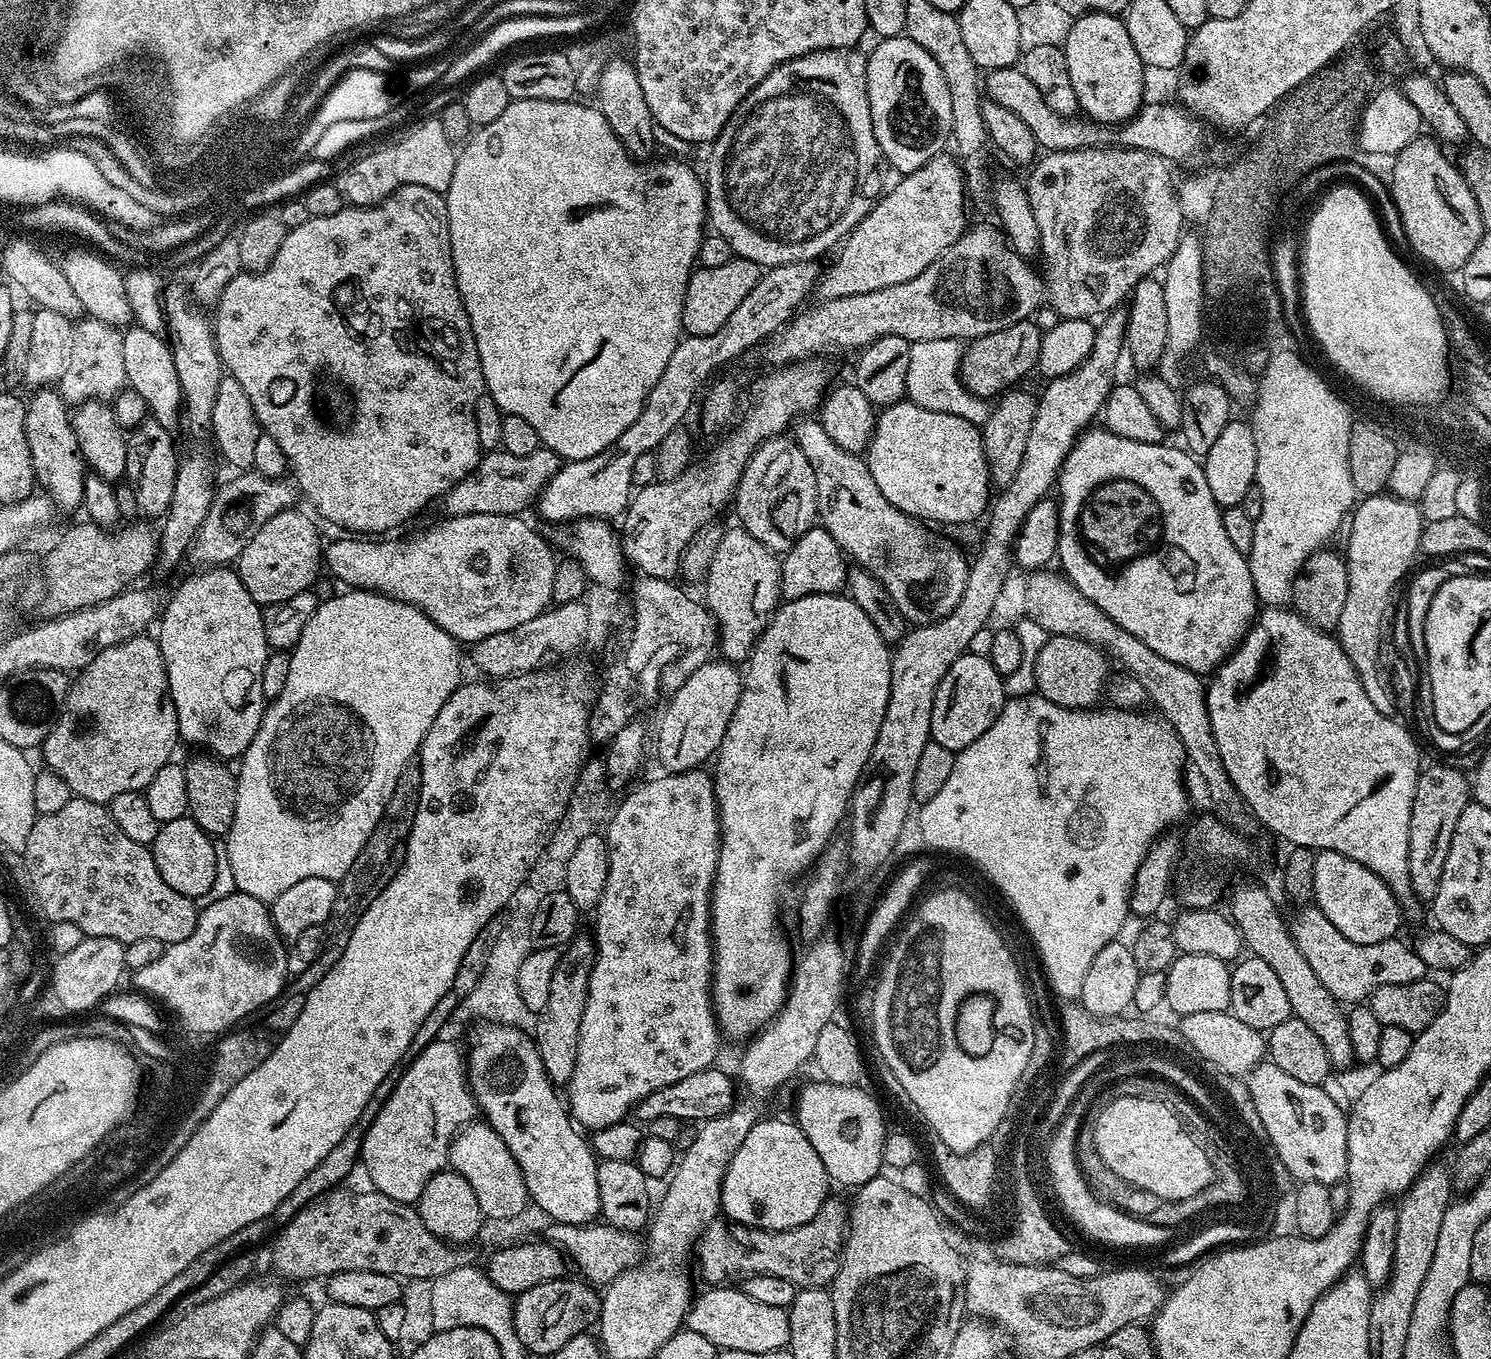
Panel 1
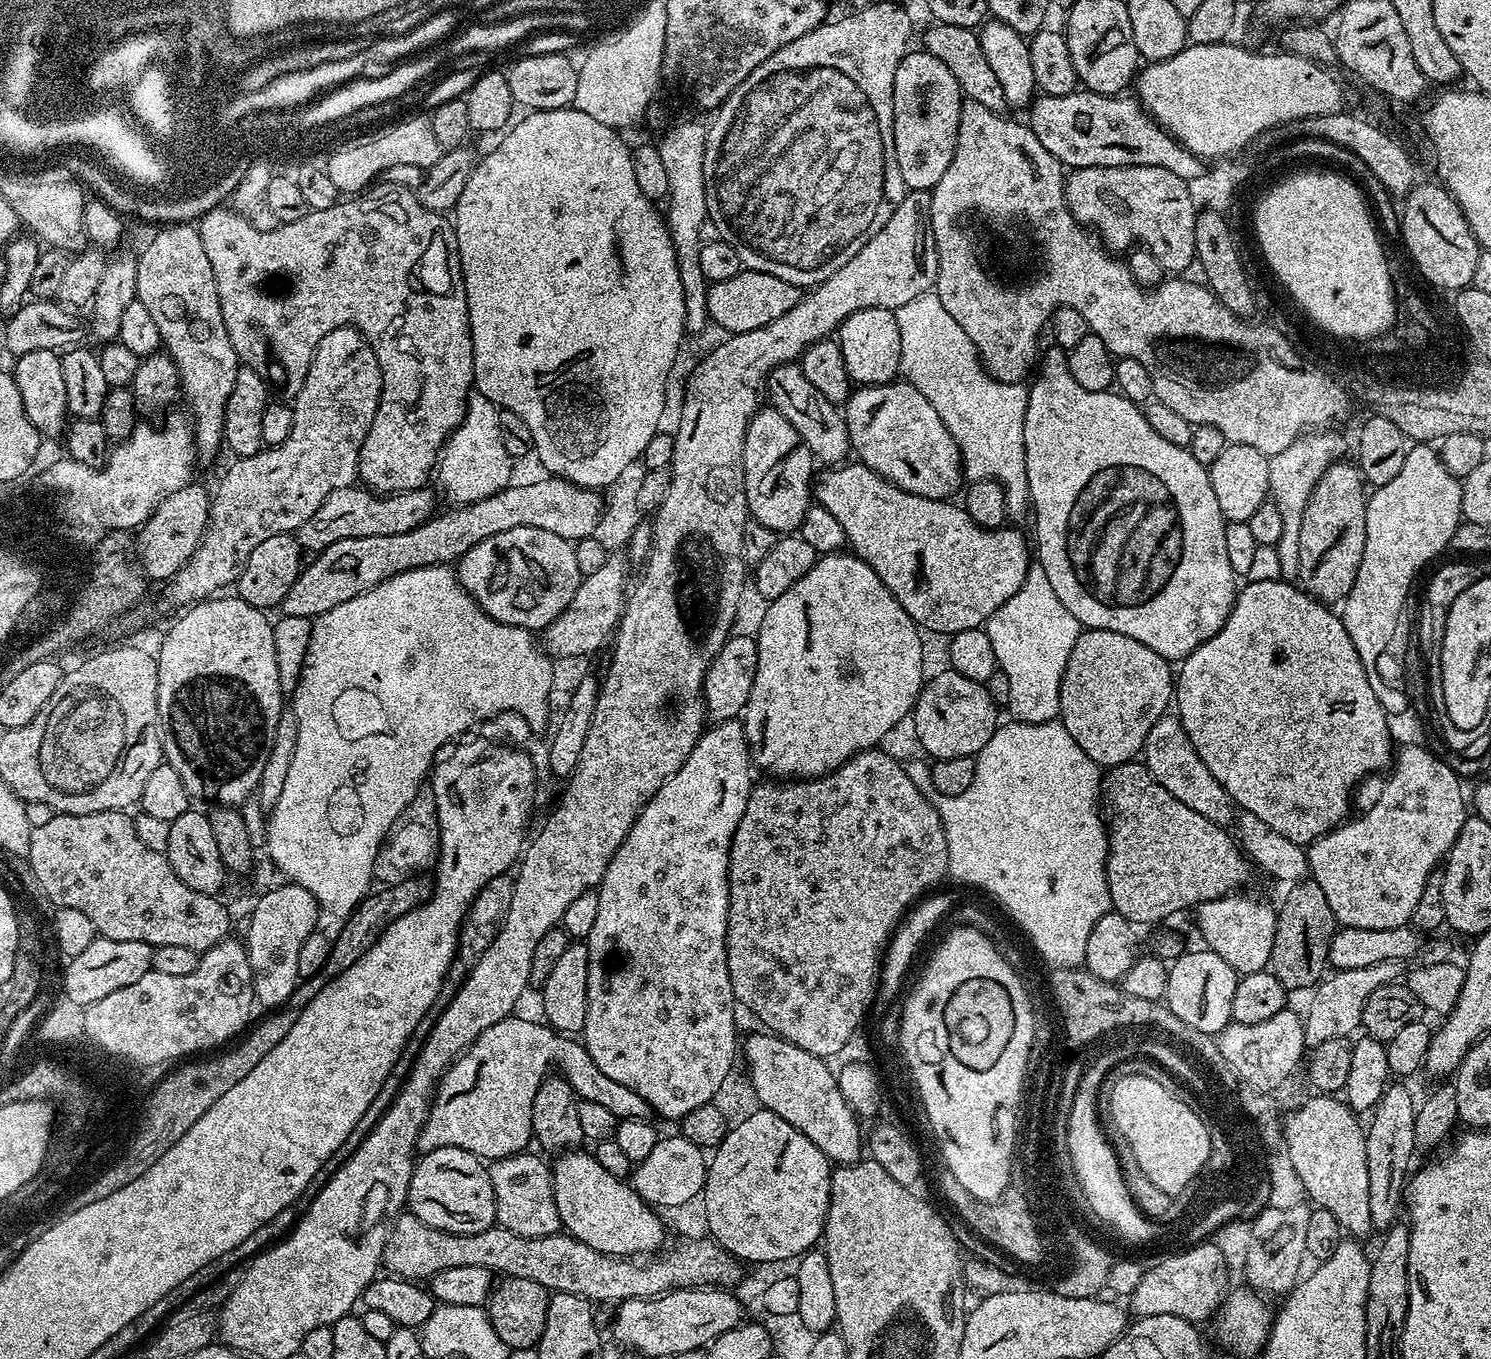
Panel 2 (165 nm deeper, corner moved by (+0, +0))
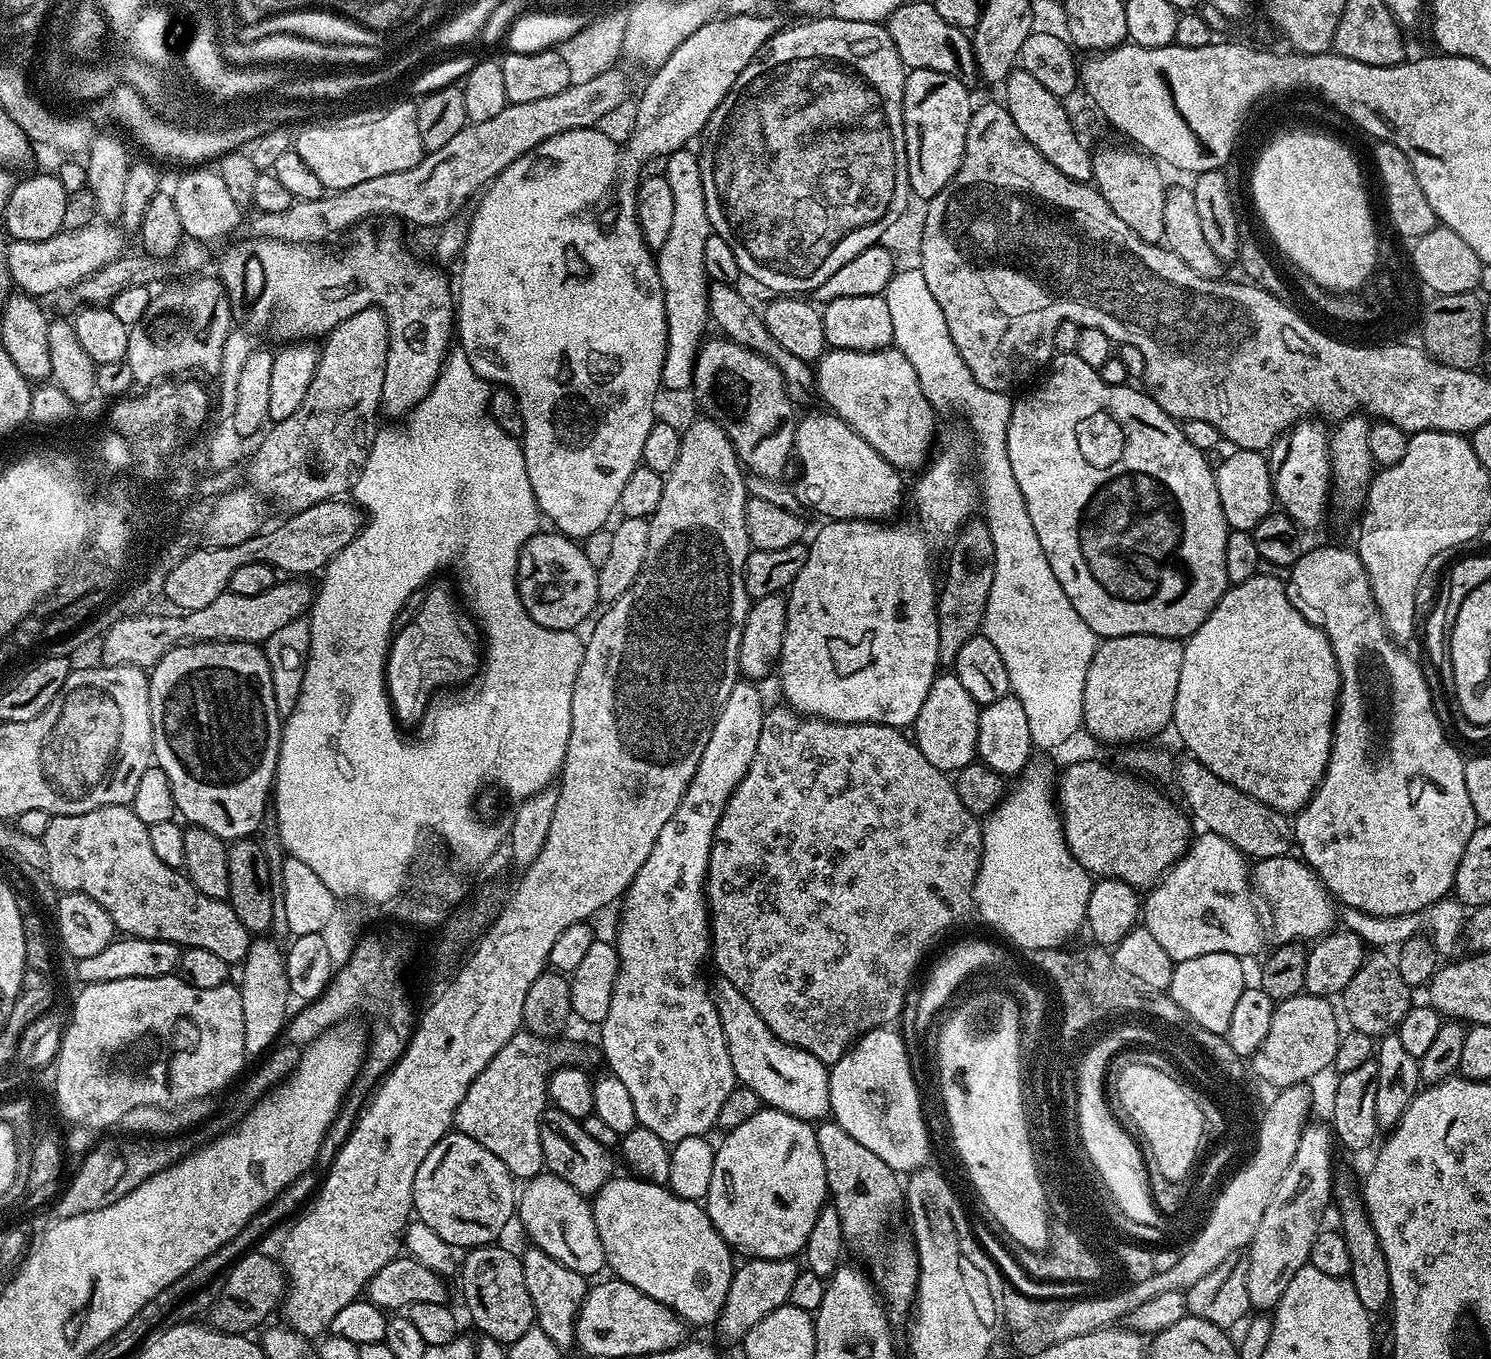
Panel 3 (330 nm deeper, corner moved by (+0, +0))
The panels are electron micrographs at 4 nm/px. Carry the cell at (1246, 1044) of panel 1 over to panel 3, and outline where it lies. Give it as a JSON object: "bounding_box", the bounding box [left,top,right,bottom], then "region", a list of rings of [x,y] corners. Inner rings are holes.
{"bounding_box":[1250,994,1342,1090],"region":[[[1307,994],[1277,1003],[1266,1042],[1262,1042],[1262,1046],[1258,1046],[1258,1050],[1250,1058],[1253,1073],[1257,1077],[1260,1075],[1265,1080],[1262,1080],[1265,1085],[1281,1090],[1295,1084],[1308,1084],[1319,1072],[1335,1065],[1341,1046],[1342,1029],[1336,1021],[1332,1003],[1329,997]]]}

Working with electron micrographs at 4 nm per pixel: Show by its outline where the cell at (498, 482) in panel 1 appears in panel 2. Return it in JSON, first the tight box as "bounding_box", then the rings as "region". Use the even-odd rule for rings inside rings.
{"bounding_box":[298,486,437,550],"region":[[[362,486],[334,490],[334,494],[330,494],[330,498],[326,498],[326,502],[322,502],[322,506],[318,506],[318,510],[314,510],[314,514],[310,514],[310,518],[306,518],[306,522],[302,522],[302,526],[298,530],[300,547],[304,550],[308,550],[308,548],[319,550],[344,538],[382,538],[390,534],[406,534],[432,519],[437,511],[436,496],[430,489],[431,487],[425,486],[395,494],[377,494]]]}

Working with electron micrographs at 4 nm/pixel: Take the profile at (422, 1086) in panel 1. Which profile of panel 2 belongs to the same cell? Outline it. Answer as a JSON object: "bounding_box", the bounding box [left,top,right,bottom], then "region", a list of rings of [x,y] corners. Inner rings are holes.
{"bounding_box":[416,1015,653,1162],"region":[[[510,1015],[502,1022],[494,1022],[494,1026],[482,1030],[480,1037],[465,1048],[440,1077],[428,1106],[428,1117],[420,1127],[416,1139],[417,1149],[426,1153],[454,1146],[479,1156],[485,1162],[501,1160],[525,1151],[524,1132],[526,1136],[526,1129],[532,1122],[534,1094],[538,1094],[538,1086],[542,1086],[542,1082],[548,1079],[553,1069],[563,1076],[580,1100],[598,1102],[598,1106],[606,1106],[606,1110],[610,1110],[610,1114],[614,1114],[617,1121],[648,1120],[653,1115],[652,1108],[646,1098],[642,1098],[642,1094],[634,1094],[634,1090],[622,1086],[622,1082],[614,1082],[614,1078],[602,1074],[602,1070],[594,1066],[594,1060],[579,1039],[557,1032],[547,1023],[524,1022],[521,1018]]]}

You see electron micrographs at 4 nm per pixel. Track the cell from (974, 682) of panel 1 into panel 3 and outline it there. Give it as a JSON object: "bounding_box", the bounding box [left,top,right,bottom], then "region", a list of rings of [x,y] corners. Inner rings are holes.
{"bounding_box":[914,674,981,774],"region":[[[954,674],[937,675],[930,686],[930,694],[926,694],[926,702],[922,702],[922,710],[918,710],[914,725],[914,742],[918,750],[922,750],[930,766],[938,766],[938,770],[955,774],[977,759],[980,709],[981,705],[976,704],[974,698],[970,698],[970,693],[962,686],[962,682],[958,682]]]}

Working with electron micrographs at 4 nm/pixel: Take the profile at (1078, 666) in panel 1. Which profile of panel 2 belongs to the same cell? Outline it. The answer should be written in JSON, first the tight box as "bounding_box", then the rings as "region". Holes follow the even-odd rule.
{"bounding_box":[1059,630,1174,769],"region":[[[1114,630],[1081,631],[1066,662],[1060,687],[1059,723],[1105,769],[1135,761],[1143,753],[1146,734],[1169,711],[1174,700],[1174,668],[1150,646],[1114,634]]]}

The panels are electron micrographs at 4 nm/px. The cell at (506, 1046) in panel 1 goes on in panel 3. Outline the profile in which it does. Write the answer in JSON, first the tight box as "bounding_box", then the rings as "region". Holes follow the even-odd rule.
{"bounding_box":[590,1175,734,1325],"region":[[[623,1175],[606,1181],[590,1200],[594,1226],[598,1226],[598,1238],[602,1238],[604,1262],[610,1272],[612,1268],[611,1275],[674,1310],[685,1325],[715,1325],[730,1290],[734,1253],[710,1222],[707,1207],[694,1200],[683,1200],[663,1184]]]}

